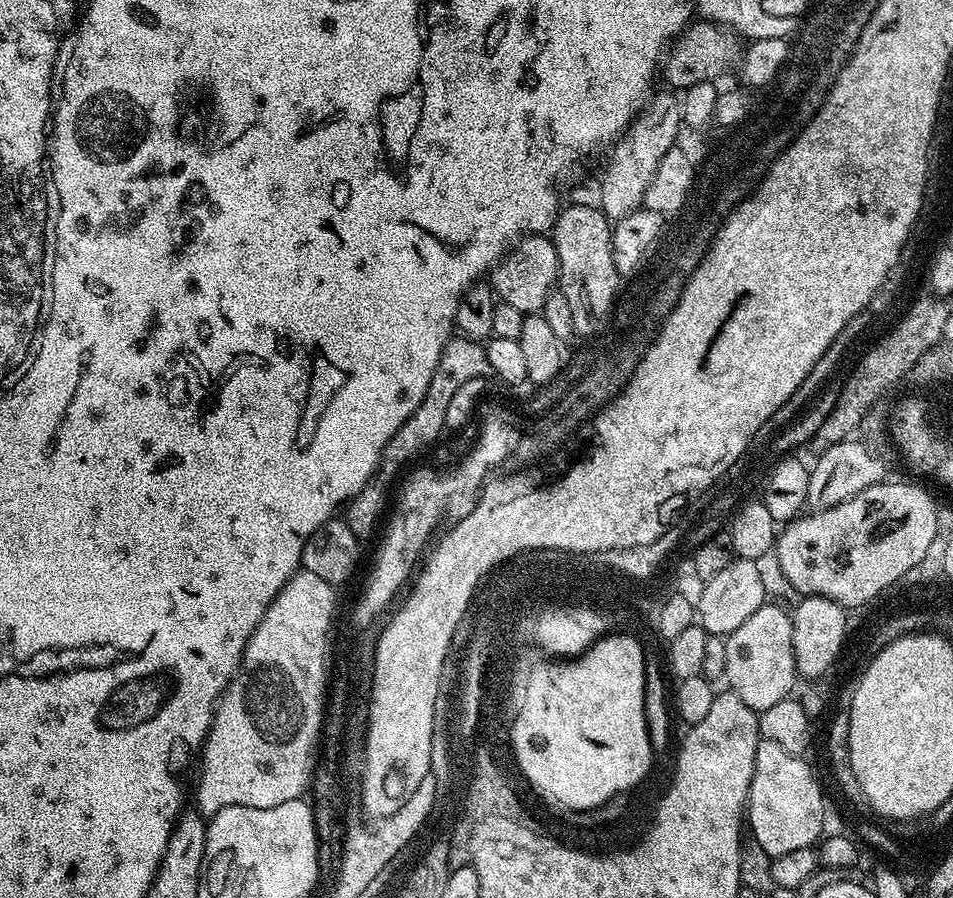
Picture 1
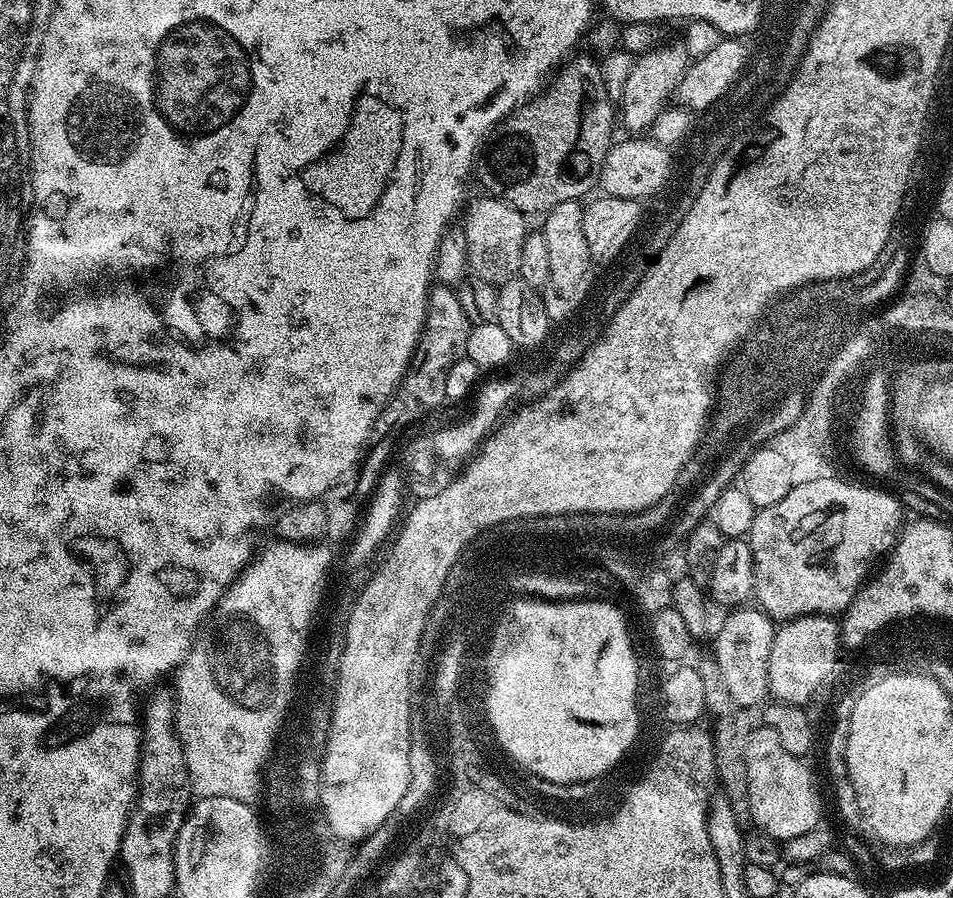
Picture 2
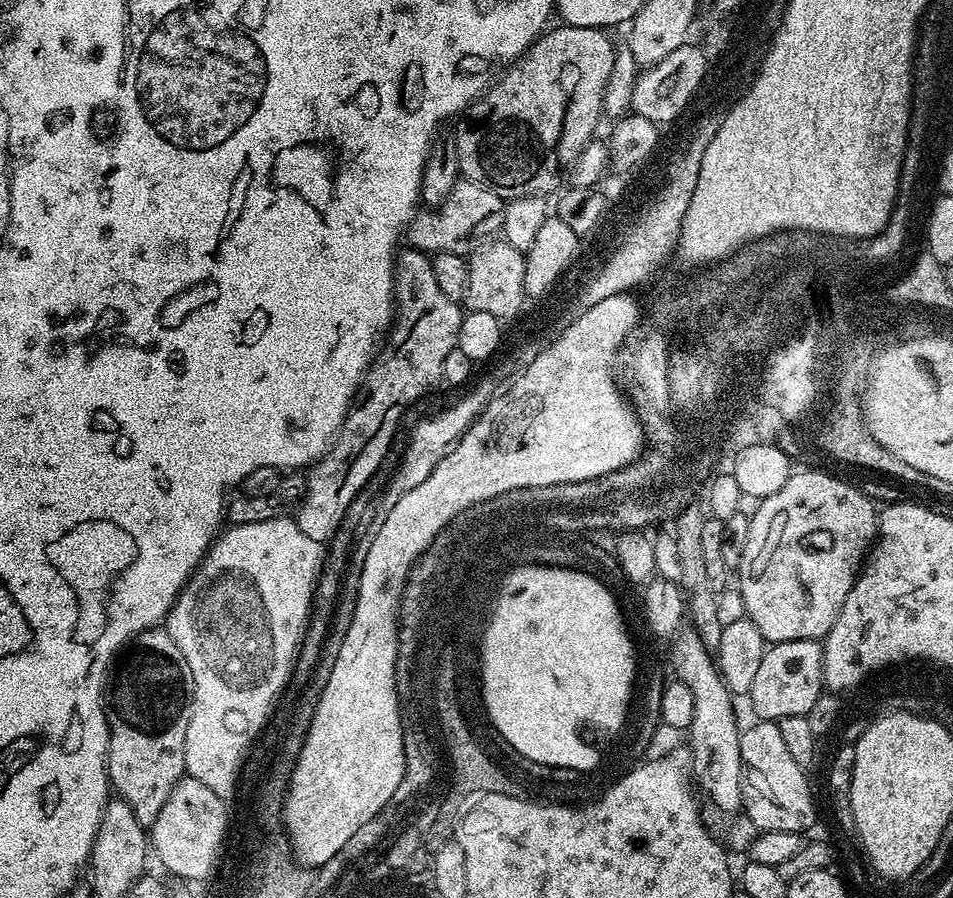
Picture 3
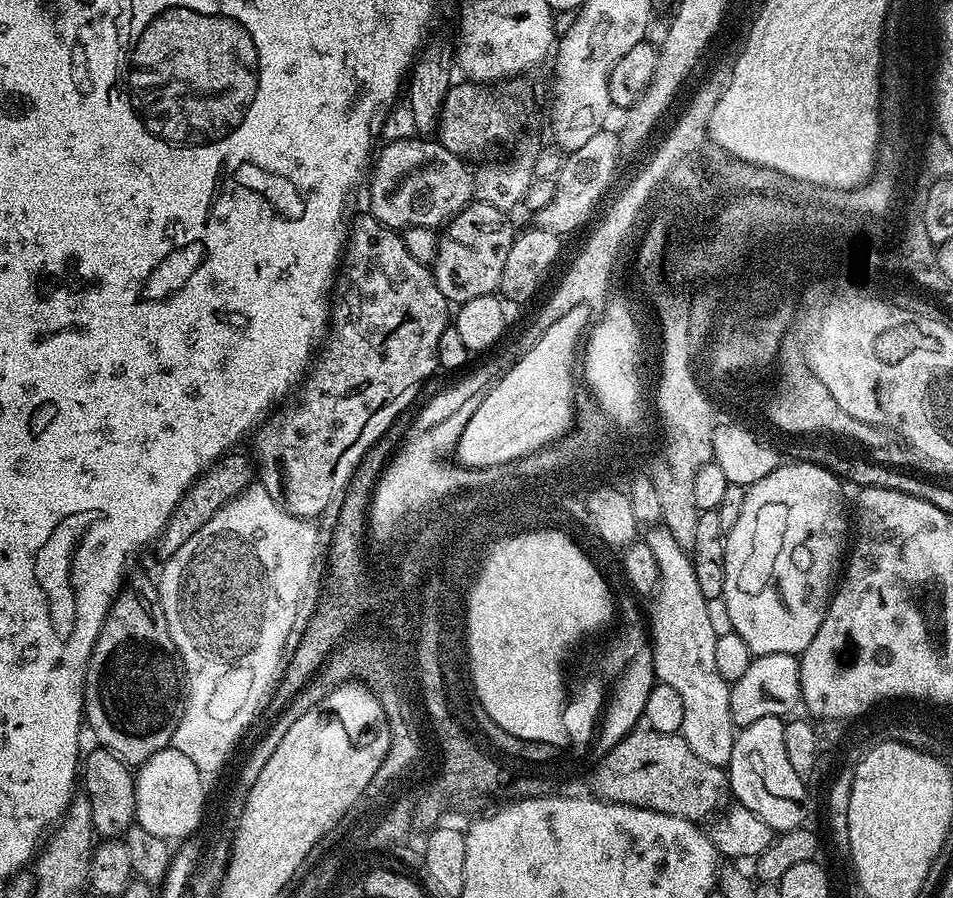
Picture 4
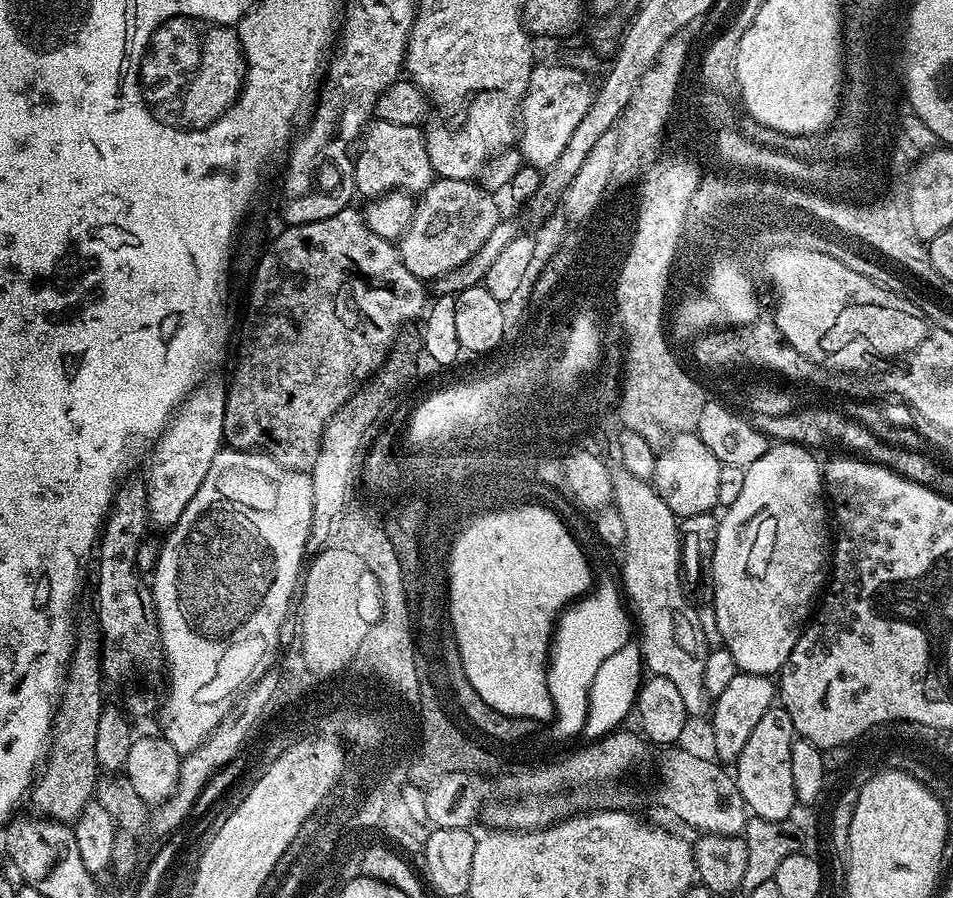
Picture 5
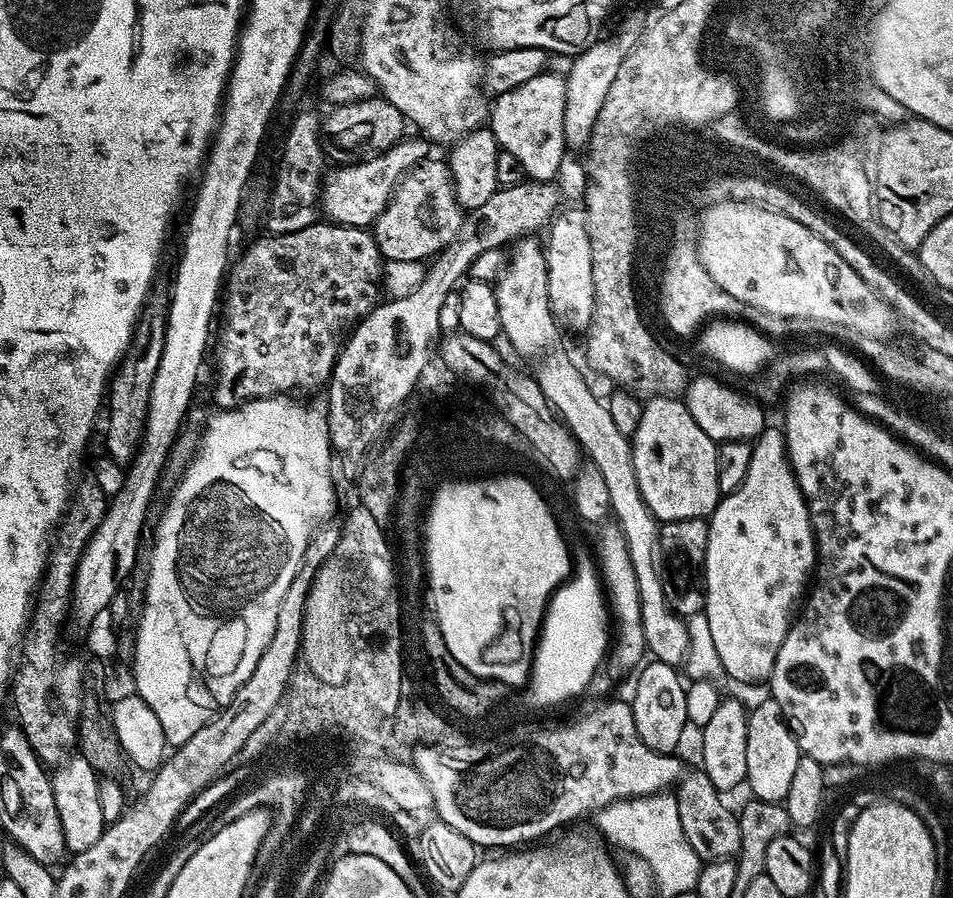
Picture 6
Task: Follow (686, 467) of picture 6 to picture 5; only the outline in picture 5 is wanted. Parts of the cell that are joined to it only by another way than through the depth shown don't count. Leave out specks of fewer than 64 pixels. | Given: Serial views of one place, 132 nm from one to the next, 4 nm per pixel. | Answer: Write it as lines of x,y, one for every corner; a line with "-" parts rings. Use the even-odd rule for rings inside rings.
678,432
669,440
672,441
664,449
662,447
659,449
656,465
654,466
654,474
650,481
652,487
656,489
657,494
662,498
662,502
666,502
666,506
670,506
670,510
677,518
712,512
718,505
720,460
714,458
714,454
710,454
710,450
706,450
706,446
695,432

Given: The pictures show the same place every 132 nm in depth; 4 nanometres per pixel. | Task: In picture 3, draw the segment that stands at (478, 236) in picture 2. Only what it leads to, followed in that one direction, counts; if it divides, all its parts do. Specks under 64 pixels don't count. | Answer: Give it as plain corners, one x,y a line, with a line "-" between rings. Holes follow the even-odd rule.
460,178
455,181
447,203
438,209
420,210
413,215
406,229
406,240
411,247
425,254
460,252
467,246
475,228
482,227
491,216
499,217
501,212
502,201
494,190
486,190
486,186

